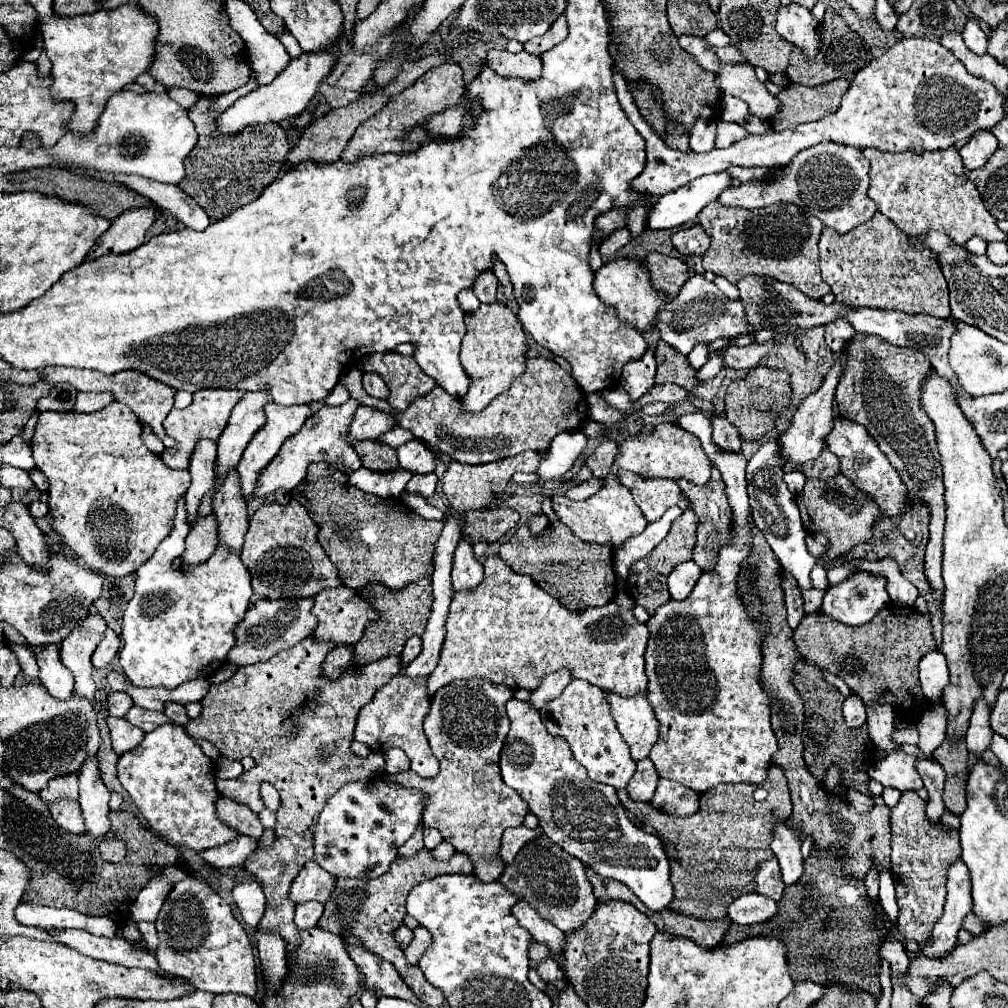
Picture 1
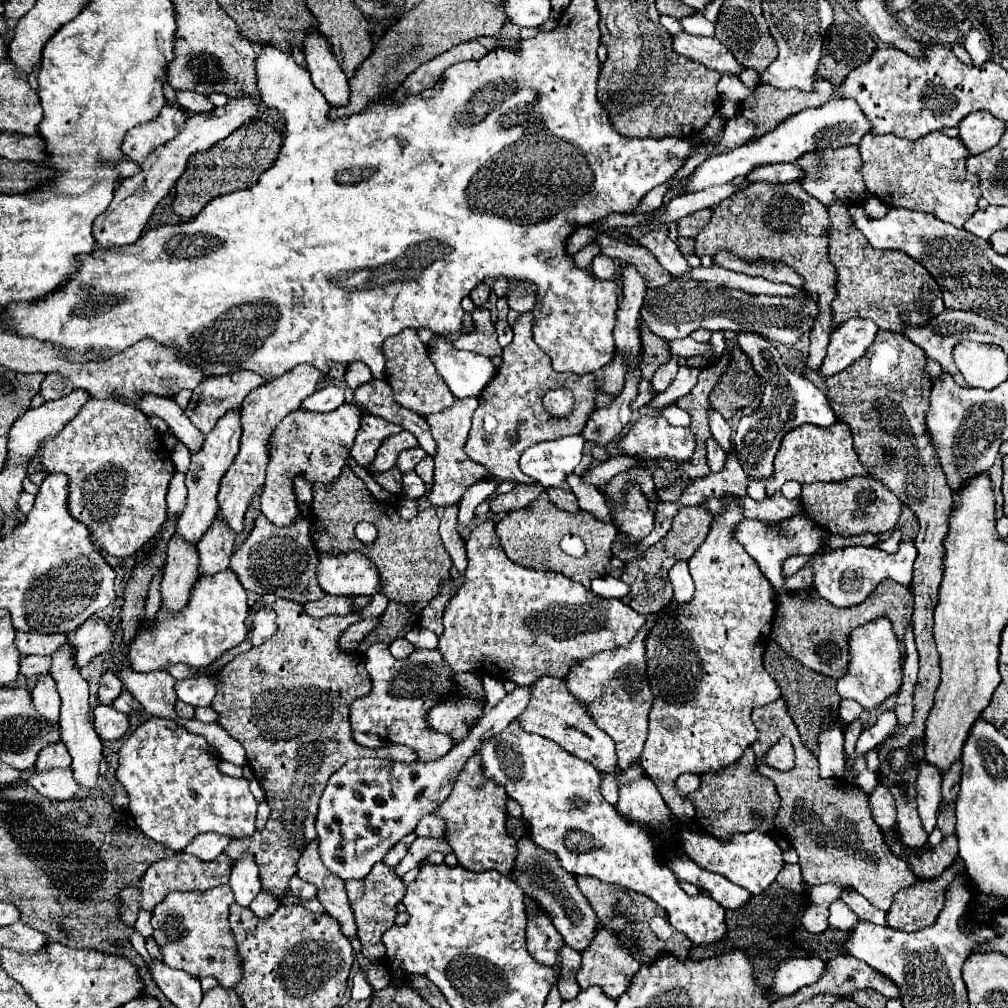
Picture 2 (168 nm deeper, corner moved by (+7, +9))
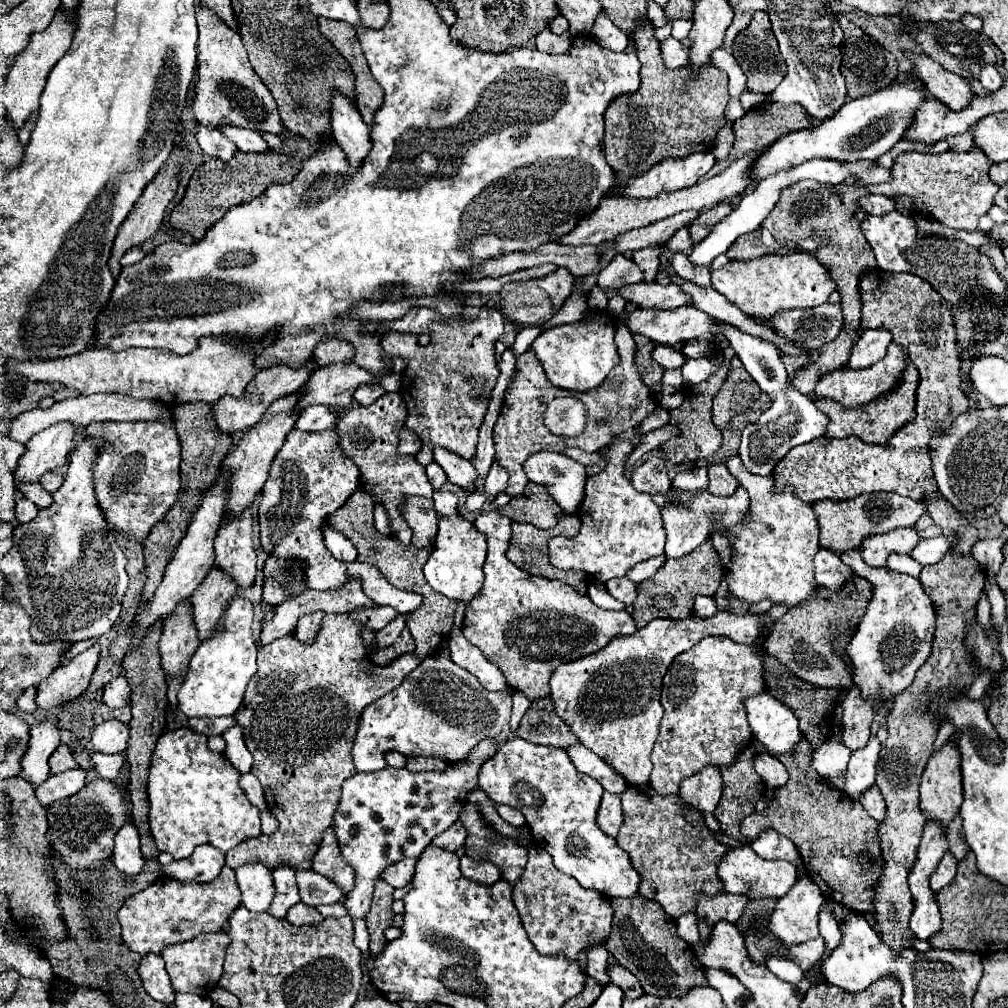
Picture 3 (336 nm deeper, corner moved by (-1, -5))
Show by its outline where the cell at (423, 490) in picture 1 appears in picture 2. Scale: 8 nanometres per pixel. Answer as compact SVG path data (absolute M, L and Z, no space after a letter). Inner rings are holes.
M425 456L425 458L421 460L421 464L415 468L415 472L417 472L417 476L419 476L425 484L431 484L431 482L433 482L433 468L435 468L433 458L431 458L431 456Z

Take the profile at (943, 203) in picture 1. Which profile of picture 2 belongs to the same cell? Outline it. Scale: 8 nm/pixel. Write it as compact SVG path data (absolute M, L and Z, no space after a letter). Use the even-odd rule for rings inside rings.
M933 132L911 142L895 134L865 134L859 152L863 160L861 174L867 190L887 206L929 212L955 228L963 228L963 224L975 214L977 200L981 198L979 176L965 168L969 150L959 138Z

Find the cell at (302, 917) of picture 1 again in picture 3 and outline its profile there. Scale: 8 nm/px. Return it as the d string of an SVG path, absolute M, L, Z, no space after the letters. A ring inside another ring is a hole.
M297 872L297 886L301 902L309 906L335 904L343 896L343 890L337 884L333 884L325 876L319 876L317 872Z

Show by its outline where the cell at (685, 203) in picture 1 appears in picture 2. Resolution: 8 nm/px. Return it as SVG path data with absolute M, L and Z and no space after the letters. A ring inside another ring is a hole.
M831 98L819 108L807 108L795 116L789 116L787 120L779 122L771 132L731 150L725 154L715 154L709 160L705 160L697 170L695 176L687 182L689 192L715 186L715 184L727 184L735 178L747 178L747 174L753 168L767 166L767 164L779 164L779 162L795 162L803 154L811 150L823 150L823 148L841 148L859 144L861 138L871 132L871 122L865 118L863 110L857 106L851 98Z

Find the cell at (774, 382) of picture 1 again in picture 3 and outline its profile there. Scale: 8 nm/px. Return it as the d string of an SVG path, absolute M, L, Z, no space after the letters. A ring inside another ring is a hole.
M737 356L731 360L731 370L721 386L721 390L713 398L713 422L721 430L727 428L729 420L737 414L743 414L755 406L761 398L761 390L757 382L745 372L741 360Z

